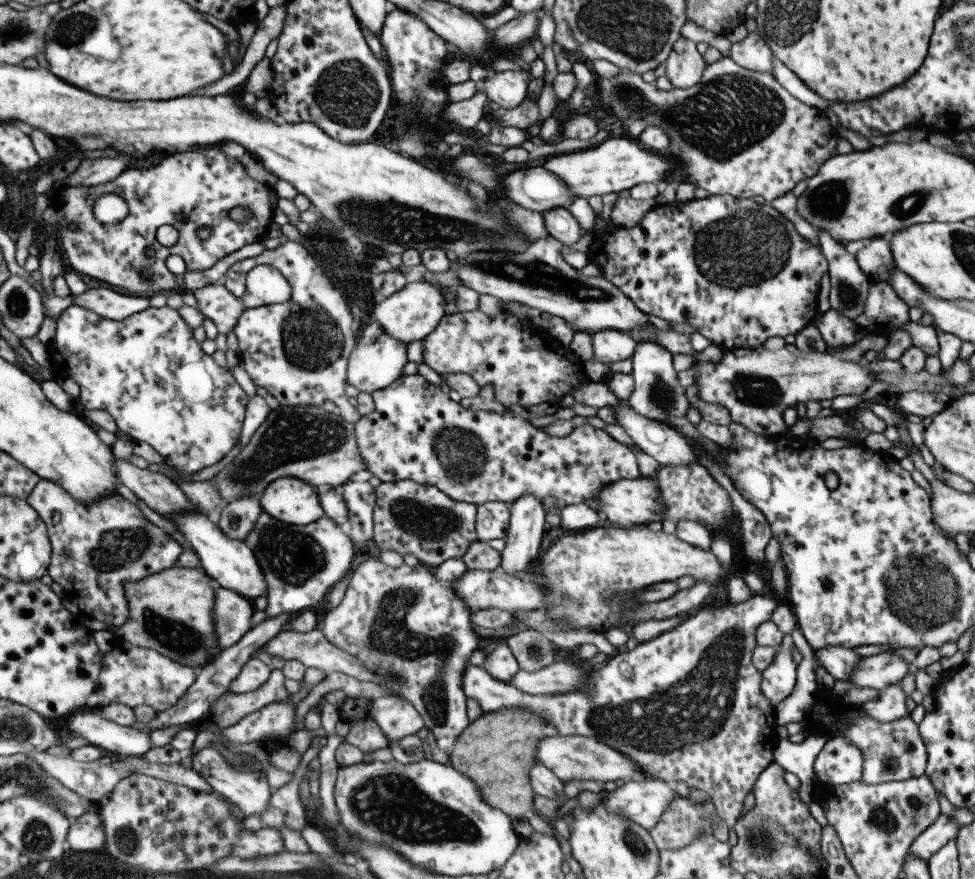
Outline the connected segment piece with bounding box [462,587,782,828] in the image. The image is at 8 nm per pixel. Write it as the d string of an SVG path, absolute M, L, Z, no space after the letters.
M768 587L763 593L757 593L750 600L741 602L740 604L734 604L728 602L720 607L716 608L700 608L695 610L692 614L689 614L687 620L683 620L683 623L676 626L676 628L661 633L656 638L643 642L638 645L634 650L626 652L619 652L614 654L607 661L602 668L595 669L590 672L590 676L584 678L584 682L568 692L568 694L554 694L554 696L532 696L526 694L520 689L513 687L500 680L494 680L486 670L482 667L471 665L470 663L464 670L464 676L462 676L463 691L466 698L472 698L480 704L483 713L494 712L494 710L504 710L504 708L520 708L520 710L532 710L534 714L538 714L542 720L548 722L551 731L558 735L580 735L599 740L612 748L616 748L617 752L622 752L626 758L630 758L634 764L638 764L638 768L642 770L642 774L646 774L648 777L652 777L658 780L666 781L671 785L675 785L678 782L686 782L689 787L698 788L707 792L716 808L717 815L726 822L728 828L732 828L736 824L738 818L743 814L745 807L744 804L749 802L751 798L751 792L753 791L754 783L756 782L760 773L774 763L774 751L779 743L779 738L776 736L776 712L773 703L762 694L761 682L762 674L758 672L756 666L752 662L752 651L756 648L757 637L756 633L758 626L763 622L768 622L772 618L772 613L778 608L779 603L782 602L777 594L771 587Z

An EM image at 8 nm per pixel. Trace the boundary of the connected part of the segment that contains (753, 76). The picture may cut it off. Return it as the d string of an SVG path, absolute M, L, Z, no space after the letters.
M723 56L707 65L702 78L687 89L663 91L655 83L645 82L641 75L630 71L620 71L610 79L596 77L596 82L598 104L608 105L612 114L627 123L643 119L647 126L662 128L670 138L668 152L686 176L684 183L702 188L710 195L730 194L736 199L761 196L766 203L771 203L792 191L800 180L816 176L822 164L838 154L837 142L840 136L823 111L794 98L776 80L773 72L742 68L730 57Z

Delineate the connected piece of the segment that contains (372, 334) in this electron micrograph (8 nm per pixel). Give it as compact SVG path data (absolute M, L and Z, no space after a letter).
M376 320L370 321L358 333L356 346L348 356L346 382L358 389L359 392L372 394L376 390L382 390L382 388L390 386L394 380L402 376L404 366L408 362L406 352L408 352L408 347L404 342L388 336Z

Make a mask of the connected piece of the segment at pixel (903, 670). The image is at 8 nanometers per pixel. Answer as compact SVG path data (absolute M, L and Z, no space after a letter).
M888 652L861 657L848 682L857 688L884 690L901 682L911 670L901 656Z

